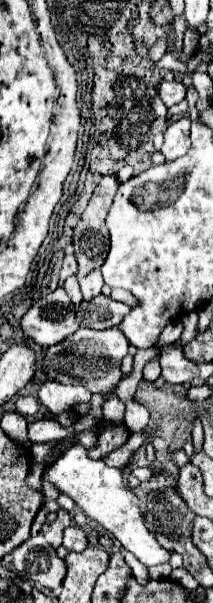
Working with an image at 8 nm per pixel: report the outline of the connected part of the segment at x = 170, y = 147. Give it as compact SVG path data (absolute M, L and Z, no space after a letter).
M184 116L176 120L174 124L168 126L164 132L164 144L162 144L162 154L166 160L176 160L182 154L186 154L190 148L190 118Z

